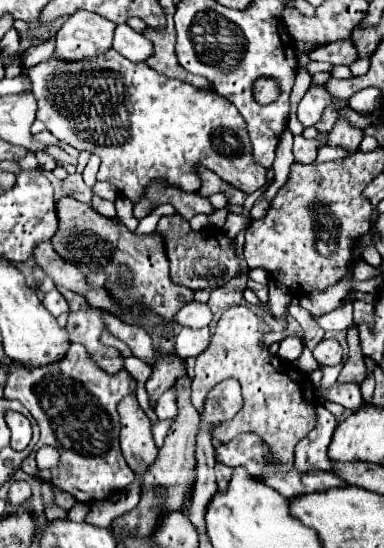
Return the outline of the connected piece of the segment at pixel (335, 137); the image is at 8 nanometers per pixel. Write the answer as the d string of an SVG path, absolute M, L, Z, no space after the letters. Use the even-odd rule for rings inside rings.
M339 118L329 132L329 144L331 146L343 146L343 148L357 148L359 142L365 138L363 128L353 126L349 120Z

